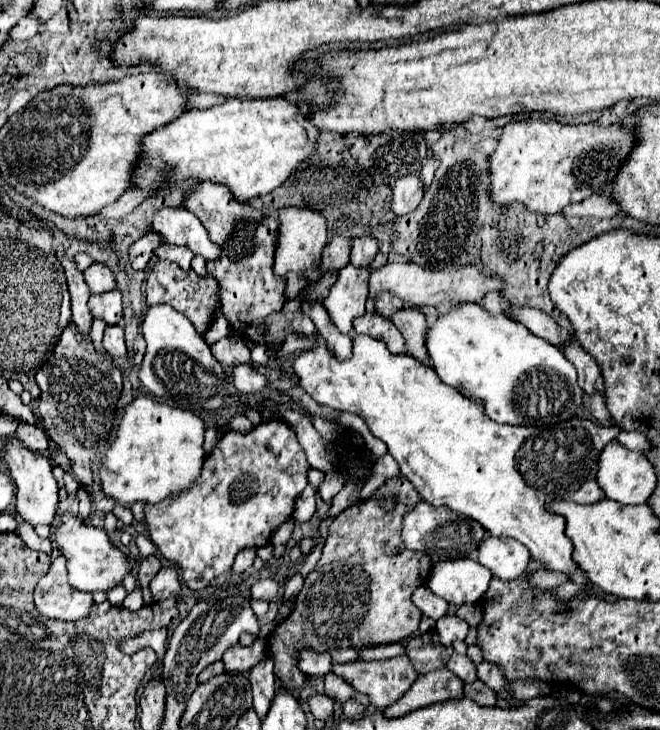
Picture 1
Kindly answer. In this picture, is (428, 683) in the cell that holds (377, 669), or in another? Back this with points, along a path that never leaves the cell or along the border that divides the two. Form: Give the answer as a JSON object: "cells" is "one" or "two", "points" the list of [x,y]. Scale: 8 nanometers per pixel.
{"cells":"two","points":[[385,709],[390,707],[390,704],[394,704],[398,698],[405,695],[417,680],[417,675]]}

